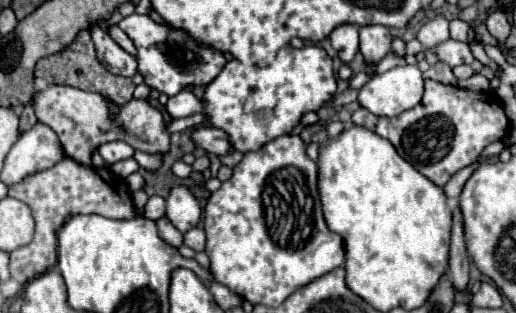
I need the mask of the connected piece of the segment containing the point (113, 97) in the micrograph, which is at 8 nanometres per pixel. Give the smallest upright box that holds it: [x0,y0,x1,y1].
[34,31,136,105]

